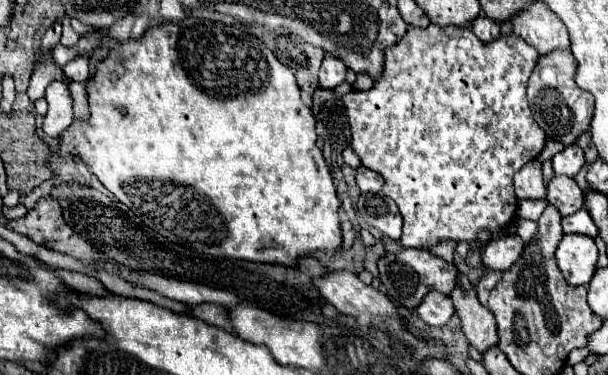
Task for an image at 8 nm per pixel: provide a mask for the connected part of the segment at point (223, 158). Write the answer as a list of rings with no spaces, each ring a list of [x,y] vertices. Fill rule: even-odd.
[[[184,20],[180,24],[152,26],[142,38],[126,40],[118,44],[110,52],[110,56],[98,64],[98,72],[92,80],[86,82],[86,90],[88,90],[90,108],[96,108],[96,112],[92,112],[90,120],[72,122],[72,126],[62,132],[60,136],[62,152],[80,156],[90,166],[90,170],[98,176],[98,180],[122,204],[126,204],[146,226],[150,226],[170,242],[176,244],[192,242],[182,246],[208,256],[224,256],[232,260],[264,262],[264,264],[270,262],[282,266],[294,266],[298,258],[312,254],[316,250],[328,250],[328,252],[340,250],[342,246],[340,216],[338,216],[340,200],[336,196],[336,186],[330,176],[330,168],[326,168],[322,150],[316,146],[318,136],[314,130],[316,128],[314,116],[300,98],[300,88],[296,84],[294,74],[286,66],[282,66],[282,62],[256,36],[250,36],[222,22],[204,22],[204,20]],[[112,106],[126,106],[128,114],[124,116]]]

